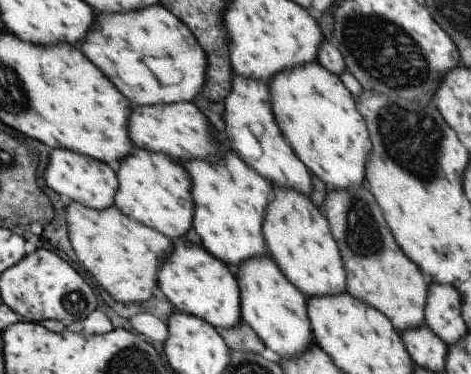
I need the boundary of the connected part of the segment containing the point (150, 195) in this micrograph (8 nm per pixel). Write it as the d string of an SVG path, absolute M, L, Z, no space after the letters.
M134 148L132 154L116 164L118 192L114 205L128 218L152 227L174 240L182 238L192 228L194 220L194 200L192 200L192 180L183 164L166 154L150 152L144 148Z

